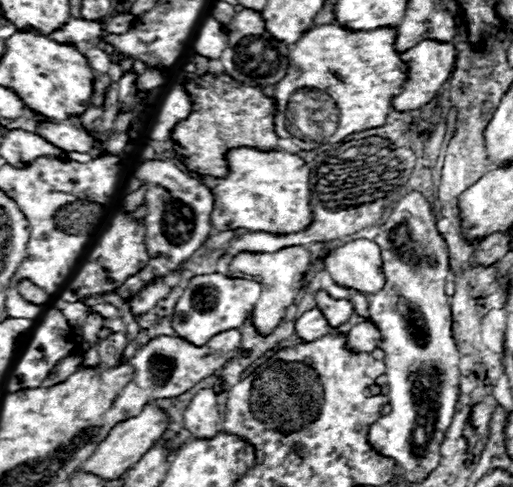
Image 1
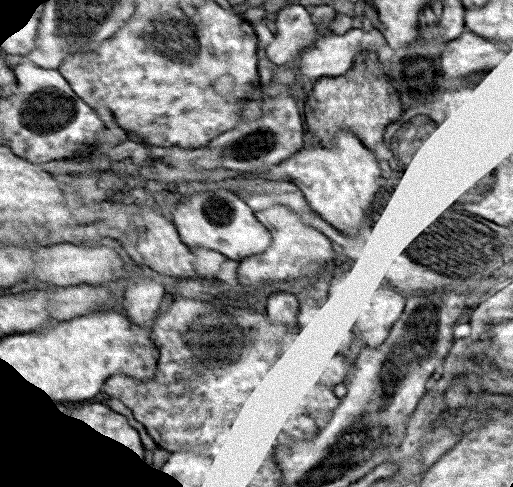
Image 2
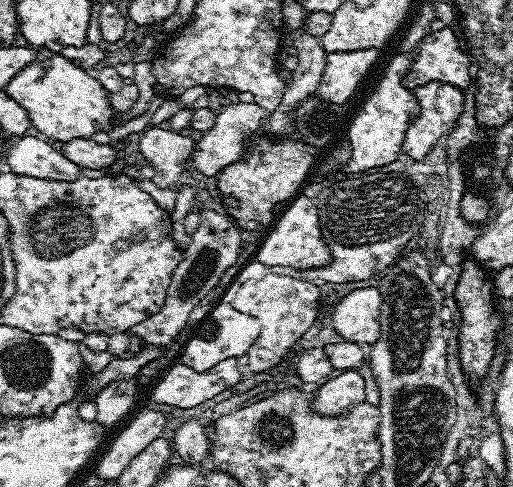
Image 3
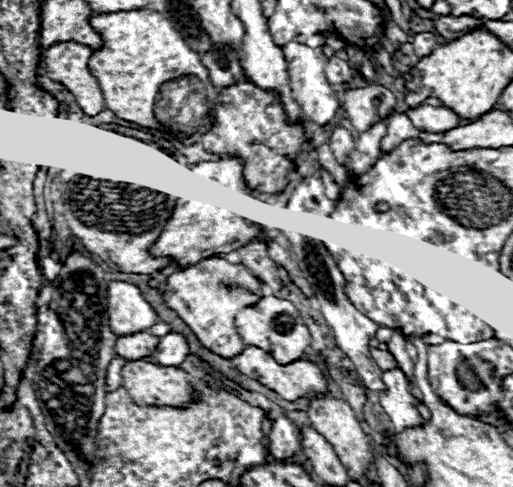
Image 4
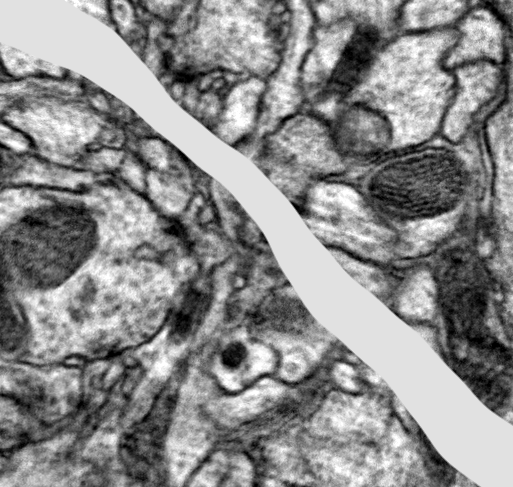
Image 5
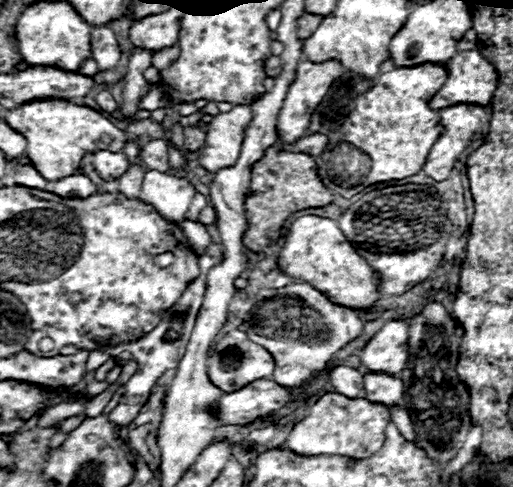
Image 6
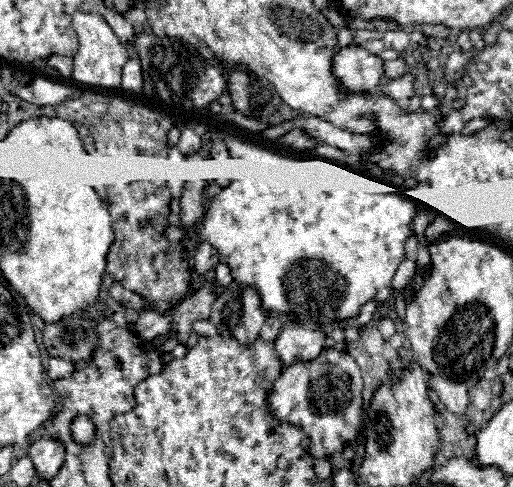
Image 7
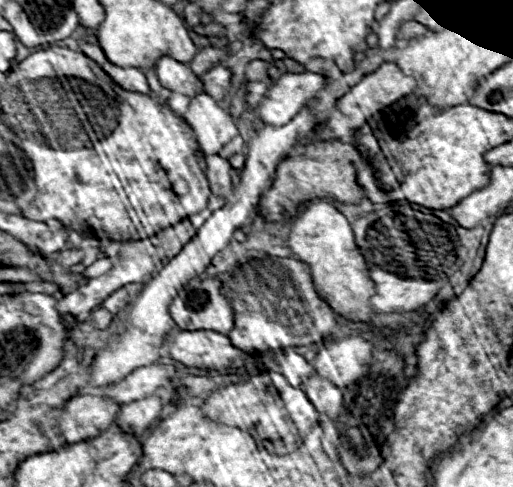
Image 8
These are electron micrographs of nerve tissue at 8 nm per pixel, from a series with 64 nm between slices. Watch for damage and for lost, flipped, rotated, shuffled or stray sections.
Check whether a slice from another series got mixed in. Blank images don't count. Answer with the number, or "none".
7

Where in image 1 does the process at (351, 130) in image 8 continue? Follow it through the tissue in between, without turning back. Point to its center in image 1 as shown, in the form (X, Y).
(291, 11)

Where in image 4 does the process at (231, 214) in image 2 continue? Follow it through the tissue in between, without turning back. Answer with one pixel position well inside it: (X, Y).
(273, 325)

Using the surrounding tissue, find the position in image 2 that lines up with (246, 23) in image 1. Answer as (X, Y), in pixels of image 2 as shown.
(433, 38)

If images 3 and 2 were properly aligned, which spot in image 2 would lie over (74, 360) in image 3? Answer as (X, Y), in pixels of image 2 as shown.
(87, 135)

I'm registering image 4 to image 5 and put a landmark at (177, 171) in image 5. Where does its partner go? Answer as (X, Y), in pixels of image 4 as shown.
(348, 122)

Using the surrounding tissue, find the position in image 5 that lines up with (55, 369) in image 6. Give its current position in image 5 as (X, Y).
(57, 382)

